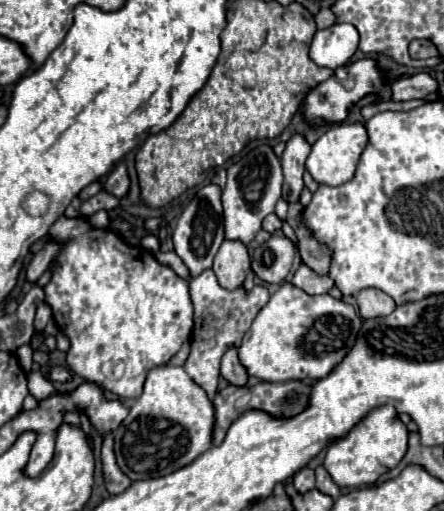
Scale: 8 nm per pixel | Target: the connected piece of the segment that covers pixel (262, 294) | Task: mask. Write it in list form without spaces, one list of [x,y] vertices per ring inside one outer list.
[[[159,251],[159,253],[155,253],[155,259],[161,265],[171,267],[179,277],[189,281],[191,301],[195,307],[195,325],[193,325],[193,337],[191,337],[191,353],[189,353],[189,359],[183,369],[195,379],[195,383],[199,383],[205,389],[209,399],[213,399],[217,393],[217,387],[219,387],[219,361],[221,361],[223,353],[227,351],[229,345],[239,345],[241,337],[251,327],[251,323],[257,317],[257,313],[261,311],[261,307],[269,301],[269,291],[263,285],[253,287],[251,293],[245,293],[243,287],[239,287],[237,291],[227,291],[217,283],[217,277],[211,269],[203,271],[199,277],[193,279],[193,277],[189,277],[187,267],[183,265],[183,261],[177,257],[175,251],[167,251],[167,253]]]

